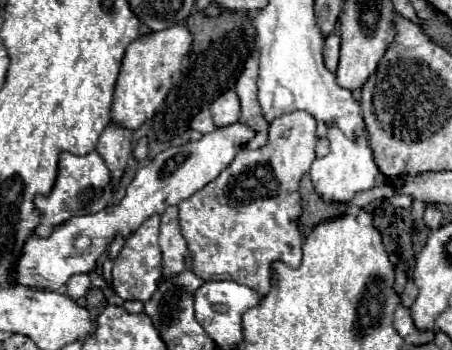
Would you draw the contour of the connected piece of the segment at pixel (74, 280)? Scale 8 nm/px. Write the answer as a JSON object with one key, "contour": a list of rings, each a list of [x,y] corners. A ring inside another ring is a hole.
{"contour":[[[72,275],[66,285],[66,293],[68,293],[68,297],[72,297],[76,301],[86,295],[88,287],[90,287],[90,275]]]}

